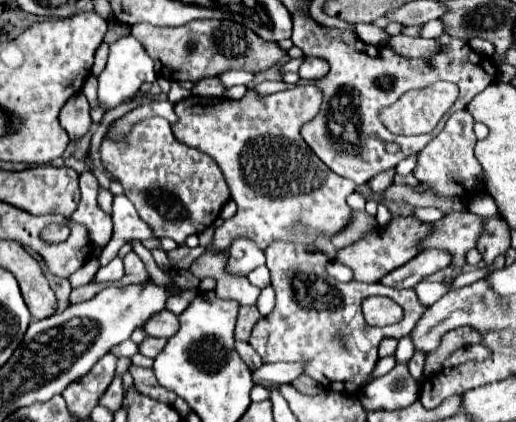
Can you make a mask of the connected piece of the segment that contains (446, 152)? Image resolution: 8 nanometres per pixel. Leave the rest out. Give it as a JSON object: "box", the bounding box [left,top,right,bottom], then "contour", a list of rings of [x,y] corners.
{"box":[414,110,484,200],"contour":[[[468,110],[454,112],[444,130],[418,154],[418,162],[414,168],[414,178],[420,184],[428,184],[428,192],[440,196],[440,198],[460,198],[460,200],[472,200],[476,196],[476,190],[484,190],[484,176],[482,166],[478,164],[474,156],[476,136],[474,136],[474,118]]]}

